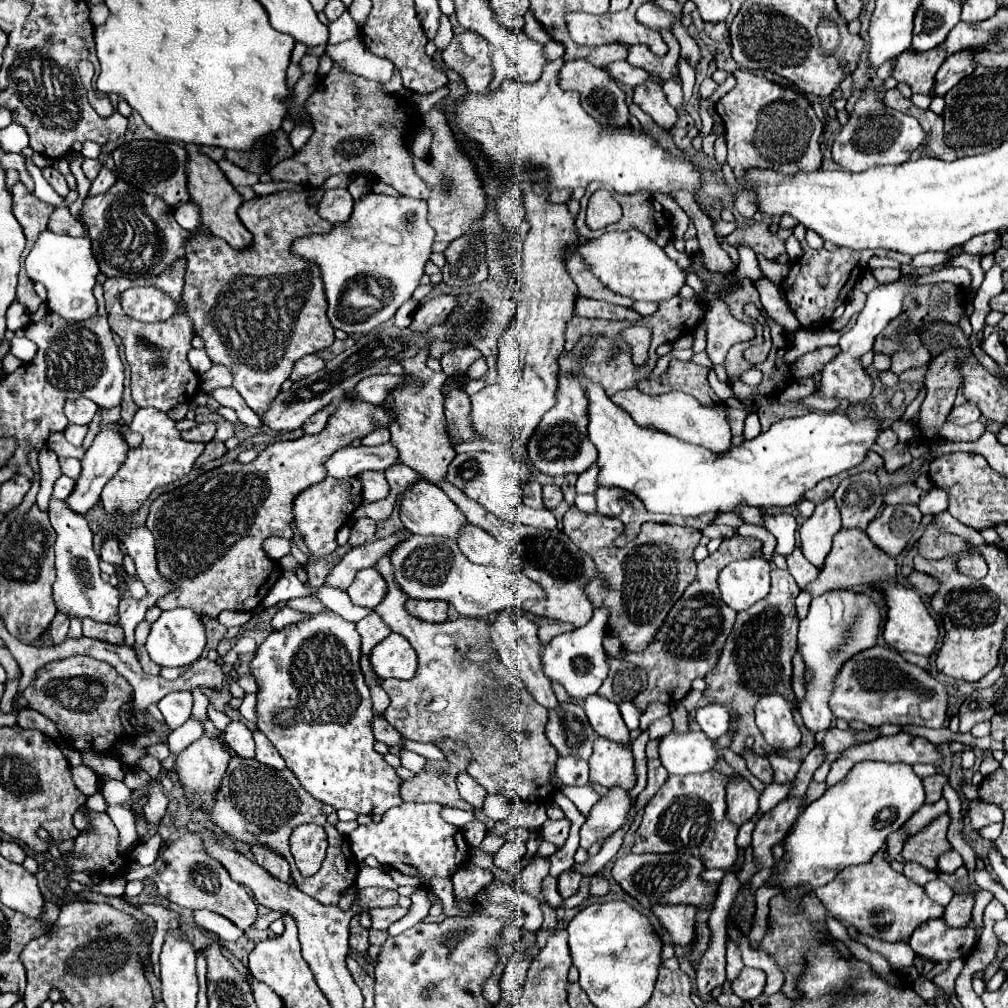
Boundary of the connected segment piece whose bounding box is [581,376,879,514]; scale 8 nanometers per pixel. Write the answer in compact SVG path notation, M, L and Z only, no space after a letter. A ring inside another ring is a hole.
M581 376L581 384L583 384L583 388L585 388L585 392L587 392L587 400L589 400L589 438L591 438L591 442L595 444L595 448L599 450L599 458L597 458L597 468L599 468L597 486L611 486L611 488L615 486L615 488L623 488L623 490L635 494L635 496L643 502L645 510L649 510L649 512L661 512L661 514L677 514L677 512L685 512L687 506L691 506L693 512L735 512L737 506L743 506L743 504L745 504L745 506L755 506L755 508L769 508L769 506L781 506L781 508L785 508L785 506L791 506L791 504L799 504L799 502L803 500L803 494L805 494L807 490L811 490L817 482L821 482L823 478L835 476L835 474L841 474L841 472L845 472L845 470L857 466L857 464L865 458L867 450L871 448L871 444L875 442L877 432L879 432L879 422L877 422L877 420L861 420L861 422L853 422L853 420L849 420L847 416L841 416L841 414L809 412L809 414L799 416L799 418L779 420L779 422L775 422L767 432L759 434L757 438L753 438L753 440L745 440L745 442L739 444L739 446L731 444L727 452L717 454L717 452L705 450L705 448L701 448L701 446L693 446L693 444L689 444L689 442L685 442L685 440L673 438L673 436L669 436L669 434L665 434L665 432L661 432L661 430L641 428L641 426L633 424L633 418L631 418L629 414L625 414L621 408L617 408L617 406L609 400L609 396L603 392L603 388L601 388L599 384L593 384L593 382L591 382L589 378L585 378L585 376Z

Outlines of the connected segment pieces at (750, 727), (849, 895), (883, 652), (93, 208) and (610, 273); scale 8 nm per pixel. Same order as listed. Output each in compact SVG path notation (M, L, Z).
M773 570L769 596L765 600L757 602L753 608L737 614L737 622L733 626L731 636L727 638L727 644L721 652L717 666L705 676L709 690L705 690L703 694L709 696L711 702L719 702L727 710L737 710L737 714L739 714L739 720L731 722L731 728L735 728L735 738L733 738L731 750L737 754L743 750L743 742L751 734L755 736L755 752L761 756L765 756L765 752L767 752L767 750L763 750L765 740L753 720L753 716L755 716L753 706L767 692L789 694L791 676L793 676L791 658L797 648L797 628L799 628L793 600L799 592L801 592L801 588L795 584L793 576L787 570Z
M881 854L867 864L845 868L831 884L817 888L815 894L825 904L827 912L845 928L853 926L859 934L887 942L907 940L919 924L931 918L941 918L945 912L945 906L933 902L921 886L895 872Z
M873 646L849 658L841 666L841 672L835 676L829 708L835 718L843 718L847 722L859 720L873 728L879 728L881 724L941 728L947 720L947 690L925 670L903 660L899 652Z
M117 180L107 194L99 194L99 196L85 200L81 216L89 228L89 238L93 242L93 254L99 262L99 268L109 278L115 278L115 276L125 276L131 280L155 278L161 272L169 270L177 258L185 258L185 242L191 240L195 234L199 234L199 232L181 228L173 216L173 208L165 204L161 198L141 192L123 180Z
M625 230L625 232L605 232L597 240L581 244L575 248L585 262L589 262L591 272L613 292L621 296L629 296L633 300L647 300L647 302L661 302L669 300L679 294L681 286L685 284L685 270L679 268L675 260L671 260L663 248L653 244L643 232L639 230Z

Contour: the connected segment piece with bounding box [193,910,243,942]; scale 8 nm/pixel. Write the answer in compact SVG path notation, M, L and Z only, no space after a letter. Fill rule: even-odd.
M197 910L197 912L193 912L193 920L195 920L197 926L215 932L225 942L235 942L235 940L243 936L243 932L237 926L233 926L225 916L209 912L209 910Z

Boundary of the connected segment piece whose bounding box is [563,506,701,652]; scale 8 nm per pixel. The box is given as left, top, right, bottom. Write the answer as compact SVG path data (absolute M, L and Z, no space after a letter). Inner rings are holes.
M571 506L563 518L563 532L597 564L599 576L585 588L593 606L609 606L611 616L607 626L623 640L631 652L641 652L653 640L671 606L679 600L685 588L695 578L693 550L701 540L701 532L685 526L645 522L639 536L625 548L615 548L613 540L623 534L623 524L617 518L599 512L581 512ZM607 582L609 586L605 586Z

